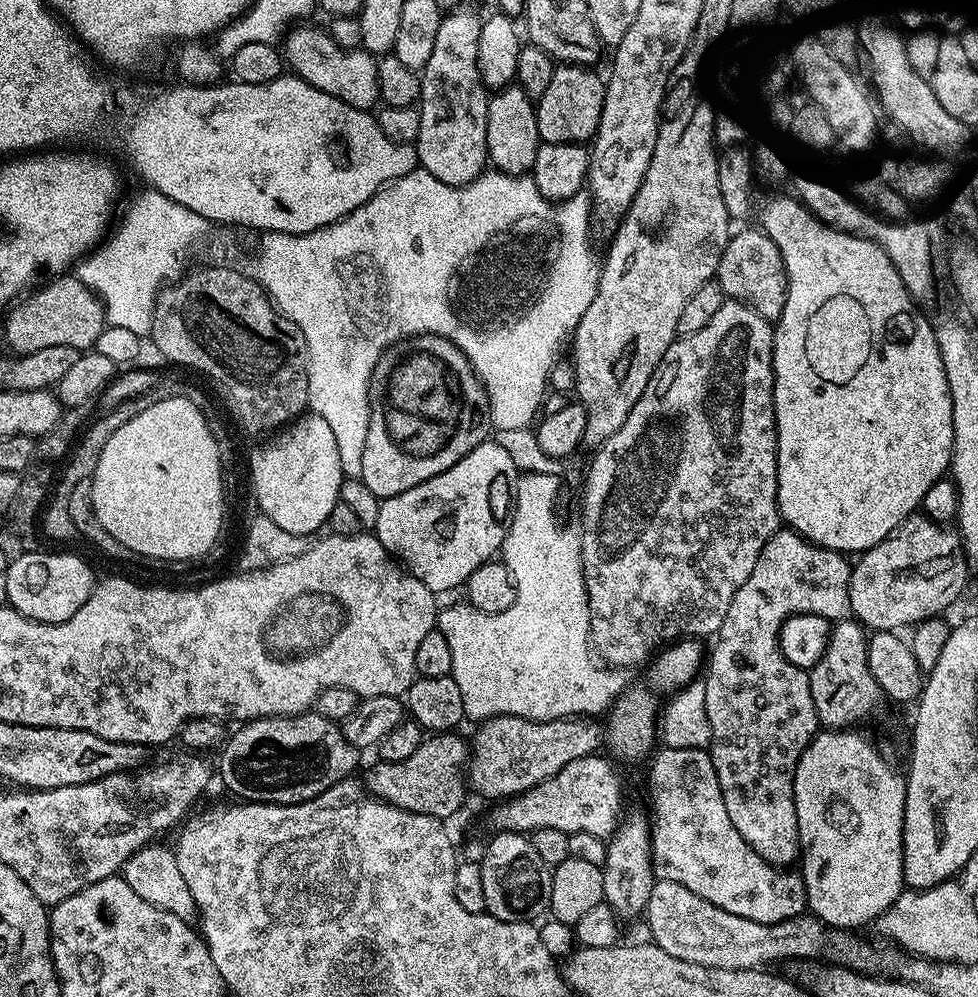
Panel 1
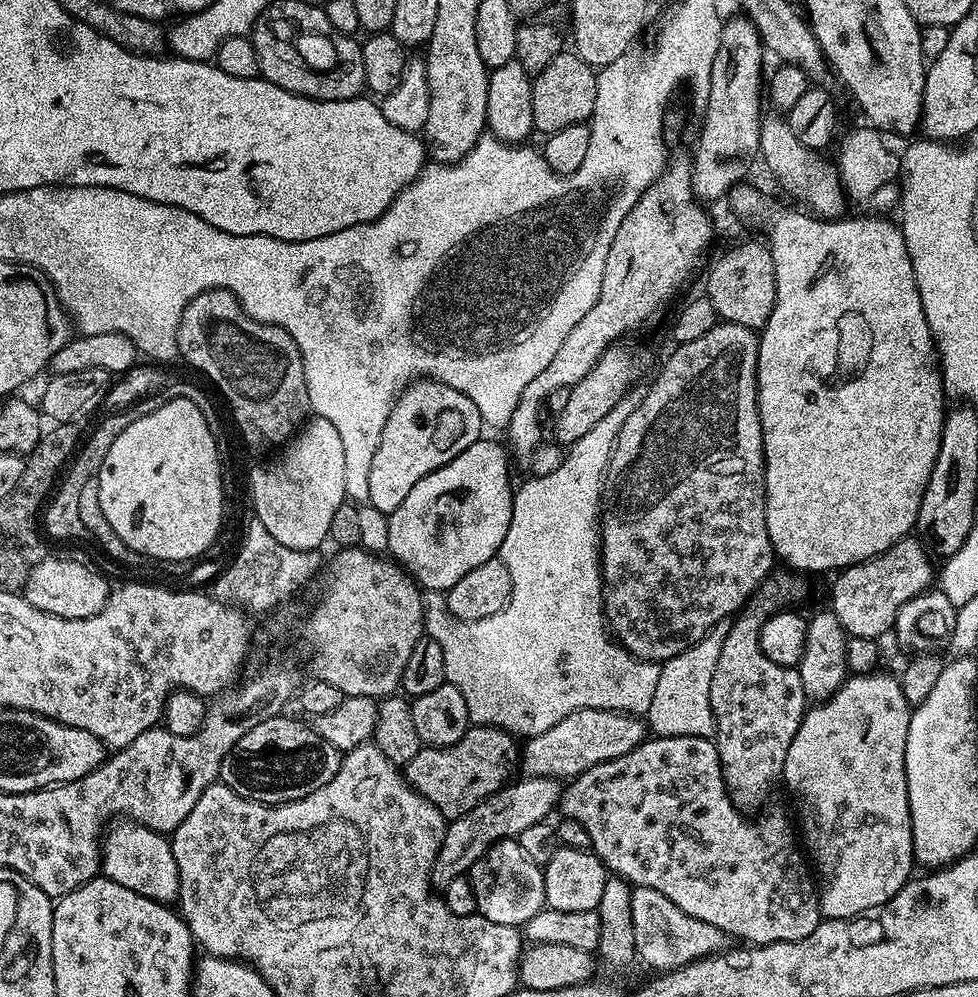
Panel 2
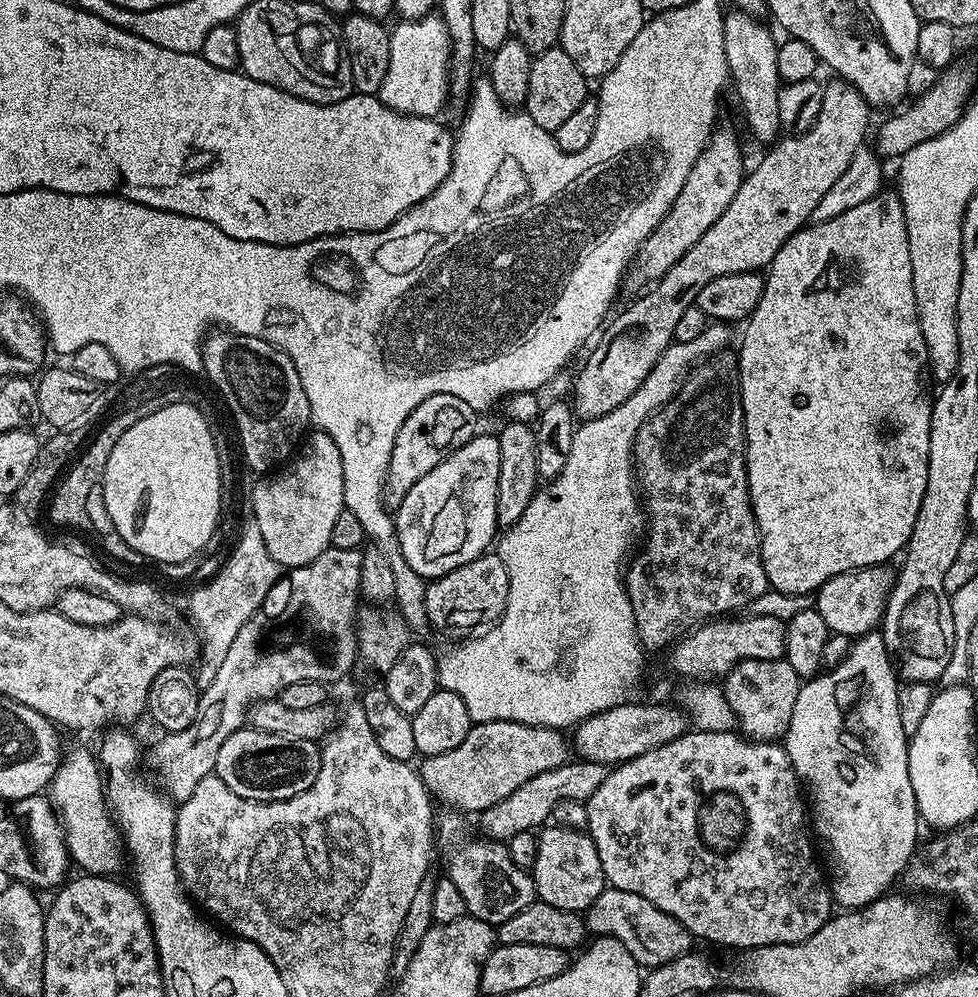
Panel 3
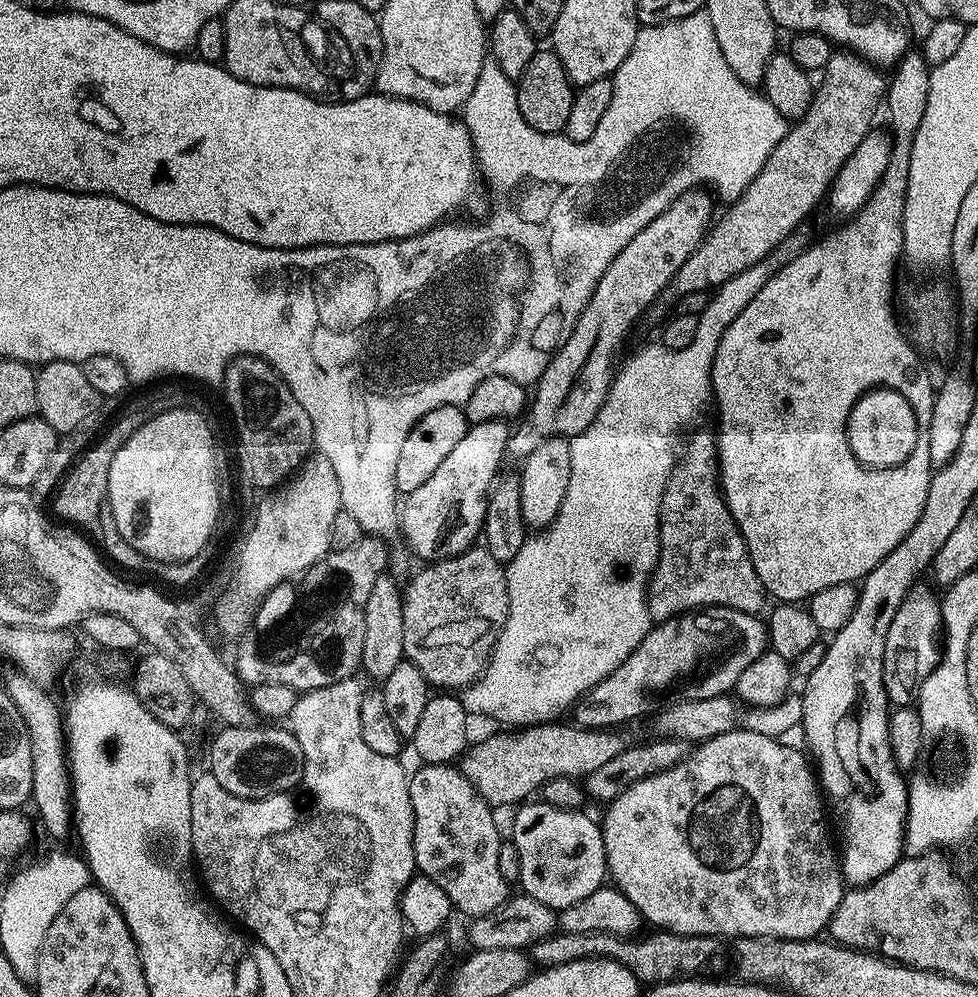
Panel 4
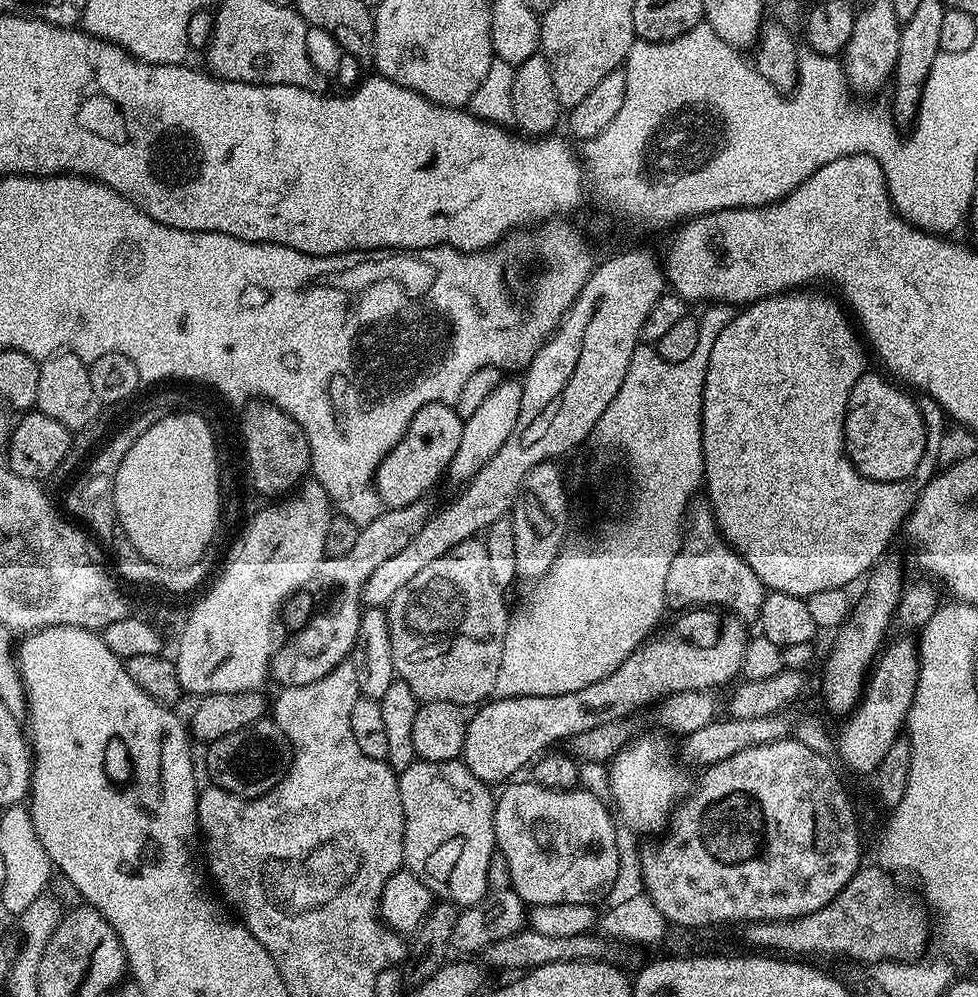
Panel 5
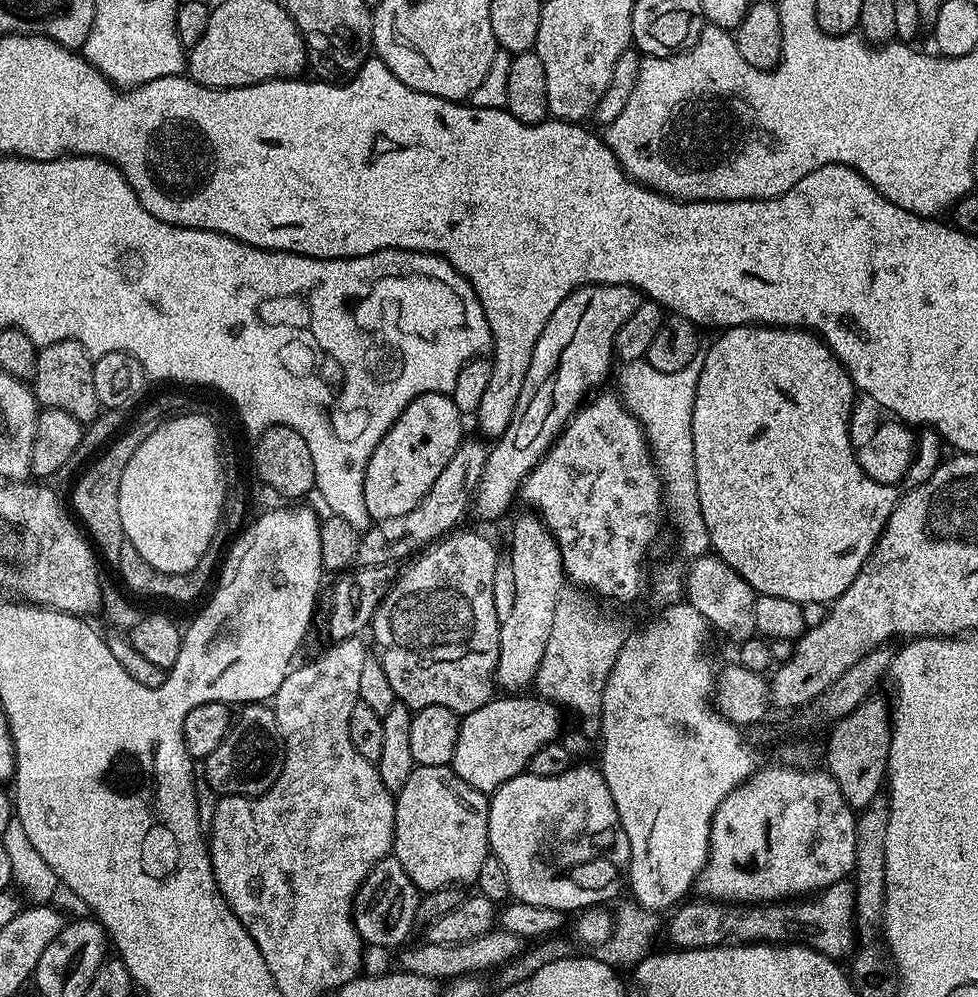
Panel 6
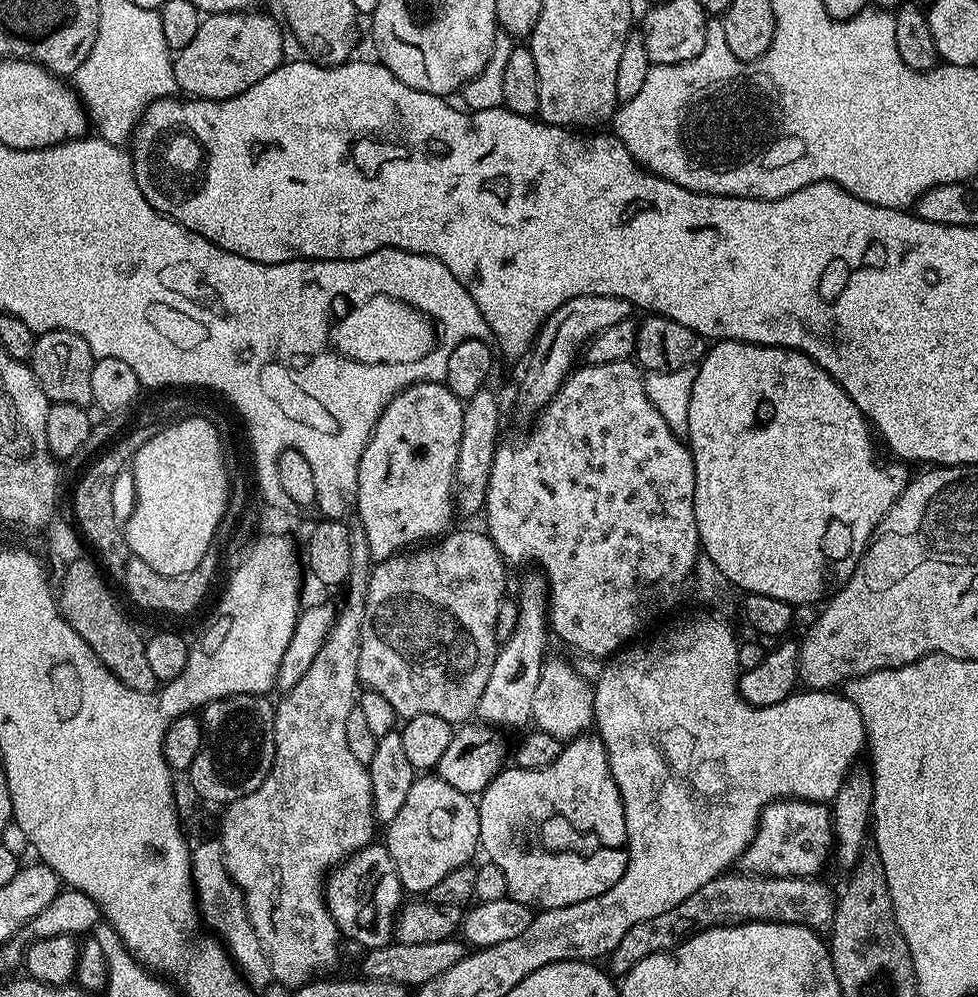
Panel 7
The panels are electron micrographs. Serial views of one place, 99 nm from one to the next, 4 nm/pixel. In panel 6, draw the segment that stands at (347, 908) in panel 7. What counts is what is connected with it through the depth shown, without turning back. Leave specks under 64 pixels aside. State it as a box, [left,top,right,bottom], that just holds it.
[352,854,421,949]

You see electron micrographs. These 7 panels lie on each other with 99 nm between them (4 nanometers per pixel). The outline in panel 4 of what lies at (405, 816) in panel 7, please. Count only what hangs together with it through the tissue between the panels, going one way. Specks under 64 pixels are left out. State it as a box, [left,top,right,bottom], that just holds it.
[408,763,510,918]

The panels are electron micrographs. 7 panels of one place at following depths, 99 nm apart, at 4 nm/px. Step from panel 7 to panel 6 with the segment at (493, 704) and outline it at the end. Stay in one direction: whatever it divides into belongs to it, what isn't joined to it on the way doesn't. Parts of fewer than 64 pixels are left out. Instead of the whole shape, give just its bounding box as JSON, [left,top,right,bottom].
[494,515,566,694]

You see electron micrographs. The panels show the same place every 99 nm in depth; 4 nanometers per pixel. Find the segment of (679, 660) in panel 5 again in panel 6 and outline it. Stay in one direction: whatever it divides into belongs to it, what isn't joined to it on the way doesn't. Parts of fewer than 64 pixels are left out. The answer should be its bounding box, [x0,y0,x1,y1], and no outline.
[450,694,561,792]

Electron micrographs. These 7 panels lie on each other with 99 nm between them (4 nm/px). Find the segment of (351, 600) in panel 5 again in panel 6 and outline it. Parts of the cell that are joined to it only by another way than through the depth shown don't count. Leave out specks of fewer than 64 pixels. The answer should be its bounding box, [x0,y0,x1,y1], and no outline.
[356,439,489,565]

